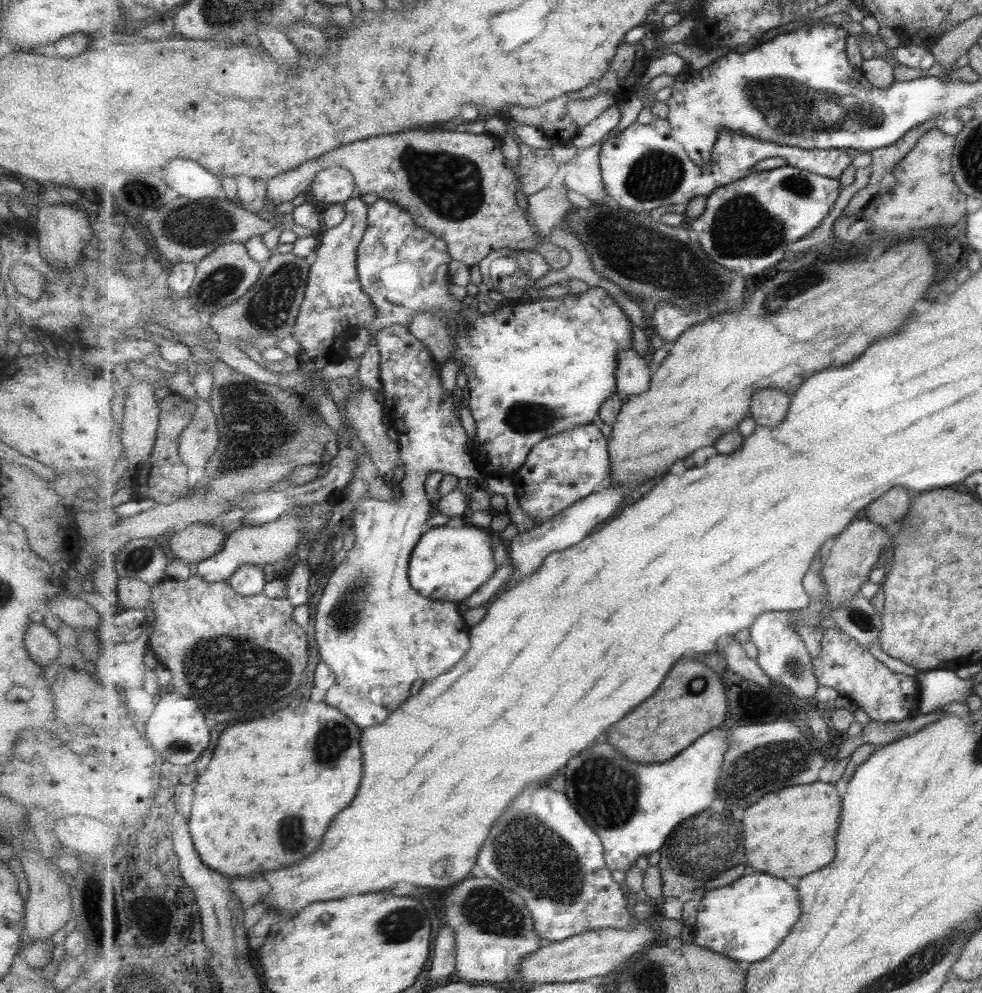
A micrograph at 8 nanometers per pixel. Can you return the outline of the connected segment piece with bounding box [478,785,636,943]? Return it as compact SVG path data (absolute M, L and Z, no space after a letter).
M549 785L533 786L537 790L525 790L523 796L495 824L491 838L481 850L478 866L488 877L494 878L521 895L533 913L535 928L539 936L548 942L568 938L597 929L626 929L634 926L627 908L624 883L613 880L606 863L606 850L598 831L579 814L578 807L563 792L555 792Z

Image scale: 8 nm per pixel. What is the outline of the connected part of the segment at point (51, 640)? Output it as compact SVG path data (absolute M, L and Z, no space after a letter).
M33 622L25 630L23 644L27 655L41 670L57 659L61 648L52 630Z

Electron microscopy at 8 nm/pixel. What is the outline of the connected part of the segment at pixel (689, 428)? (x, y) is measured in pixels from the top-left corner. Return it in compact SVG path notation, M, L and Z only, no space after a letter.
M920 237L903 239L886 248L889 250L875 262L861 256L847 262L819 262L807 270L793 270L791 274L779 272L753 292L743 310L704 318L687 329L673 343L663 364L654 370L649 392L630 397L621 408L609 437L612 484L632 488L633 482L664 473L673 462L689 458L699 448L715 447L724 434L736 430L751 416L753 397L758 390L777 388L793 397L811 374L831 366L851 364L875 340L895 336L907 318L915 314L913 304L925 296L937 264Z

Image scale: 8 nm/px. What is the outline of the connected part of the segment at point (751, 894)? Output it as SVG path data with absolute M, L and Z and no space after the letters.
M750 871L749 874L729 886L707 892L700 904L698 921L693 926L693 942L739 962L752 964L770 957L782 946L782 942L801 920L803 907L797 889L797 883L794 880L779 878L761 871Z

